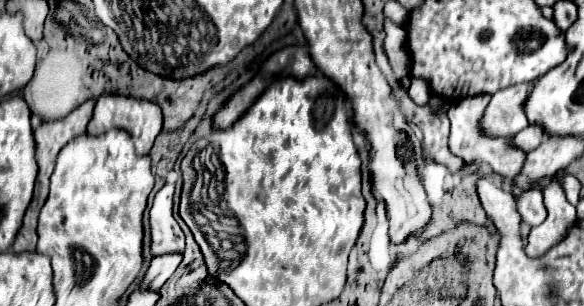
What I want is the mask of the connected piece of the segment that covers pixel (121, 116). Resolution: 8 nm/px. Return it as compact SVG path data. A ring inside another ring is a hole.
M104 93L96 101L94 117L90 121L88 131L92 135L100 135L100 133L106 133L110 127L128 129L130 135L134 137L134 145L136 145L138 155L146 155L152 149L156 135L162 131L162 109L160 109L158 103L148 101L148 99L138 99L138 97L120 95L120 93Z

